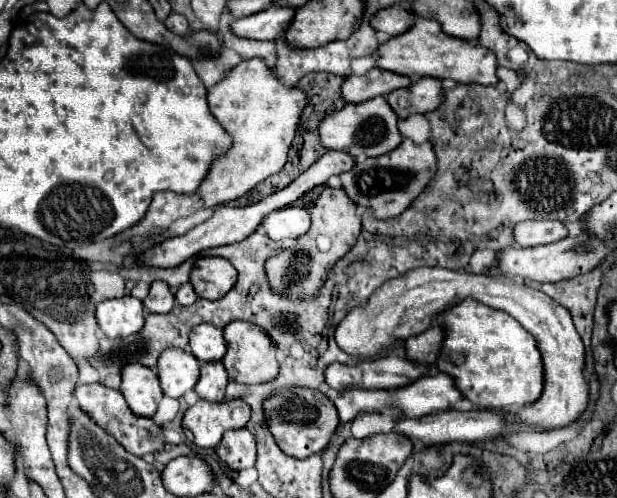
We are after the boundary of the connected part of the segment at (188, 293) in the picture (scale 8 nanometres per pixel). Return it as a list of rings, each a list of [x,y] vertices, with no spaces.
[[[181,284],[177,288],[177,292],[175,292],[175,300],[181,306],[191,306],[197,300],[197,294],[195,294],[195,290],[193,290],[191,284]]]

